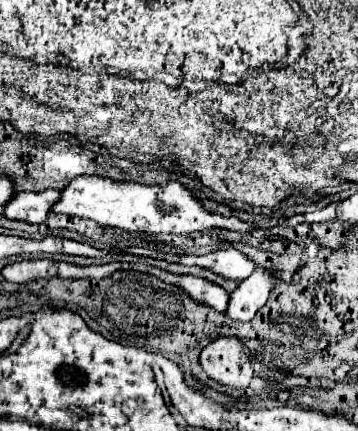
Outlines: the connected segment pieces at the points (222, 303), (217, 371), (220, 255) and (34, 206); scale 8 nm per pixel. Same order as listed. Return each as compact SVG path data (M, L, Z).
M173 274L173 284L181 286L195 300L205 302L215 310L223 312L227 308L227 304L229 304L229 292L223 286L219 286L219 284L215 284L215 282L207 280L207 278L191 276L191 274L179 274L179 276Z
M217 338L201 352L201 366L207 376L213 380L233 386L245 388L253 378L251 368L251 350L239 338Z
M225 248L225 250L217 250L211 254L203 254L203 256L185 256L183 254L183 256L177 256L177 262L187 264L187 266L191 266L191 264L205 266L205 268L211 268L217 274L237 280L237 282L251 276L253 270L257 268L257 264L237 248Z
M59 190L43 192L19 192L9 206L5 206L5 216L13 220L25 220L31 224L41 224L47 220L51 208L61 200Z

